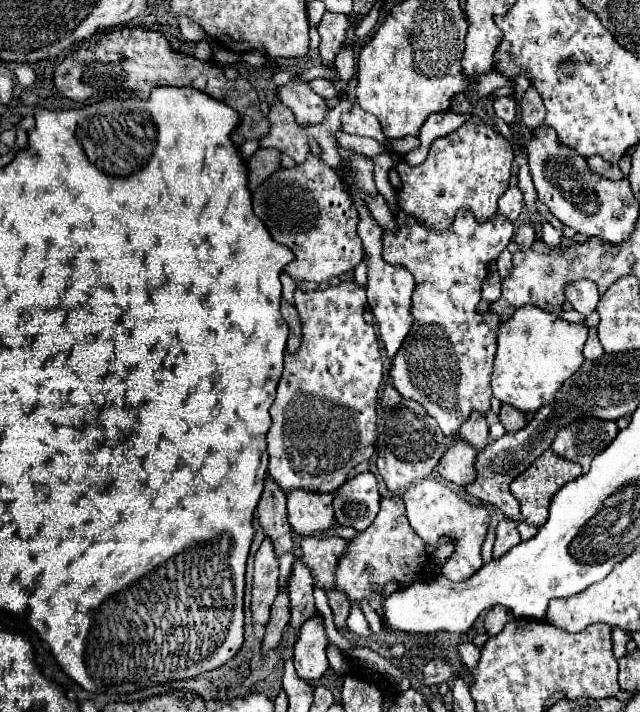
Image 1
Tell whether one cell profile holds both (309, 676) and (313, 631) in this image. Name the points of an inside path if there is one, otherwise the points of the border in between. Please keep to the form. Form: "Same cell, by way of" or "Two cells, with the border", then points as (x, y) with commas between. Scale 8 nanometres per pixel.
Same cell, by way of (308, 675), (304, 655)

